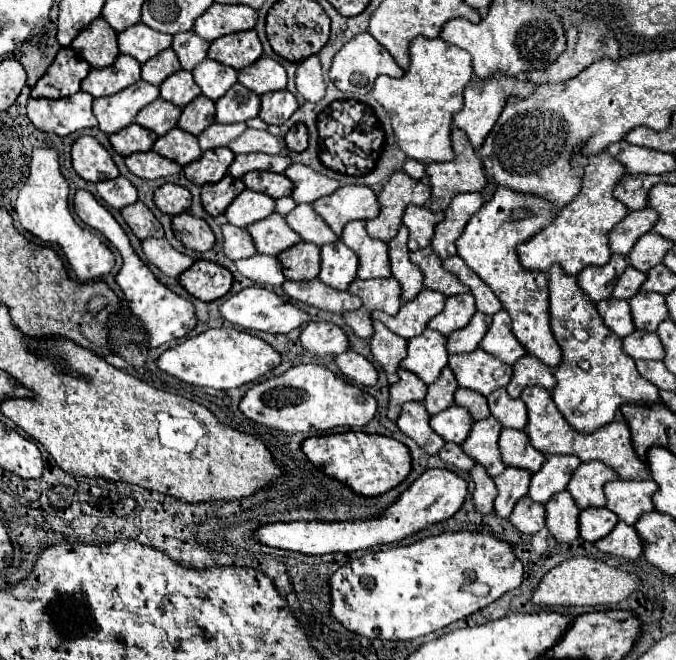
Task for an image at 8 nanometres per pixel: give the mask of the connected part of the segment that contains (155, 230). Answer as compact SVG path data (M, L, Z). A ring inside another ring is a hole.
M134 202L126 208L122 208L122 216L126 220L126 224L130 226L130 230L140 238L164 238L164 230L160 226L160 222L156 220L156 216L142 204L142 202Z

